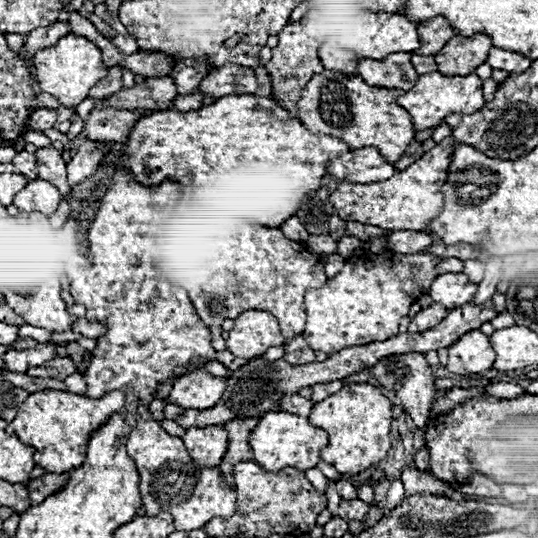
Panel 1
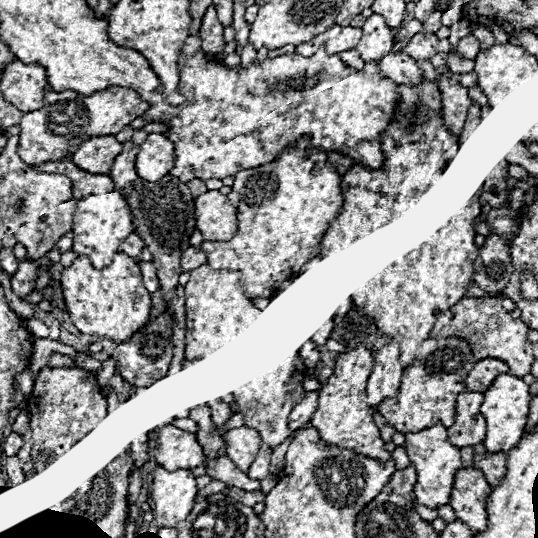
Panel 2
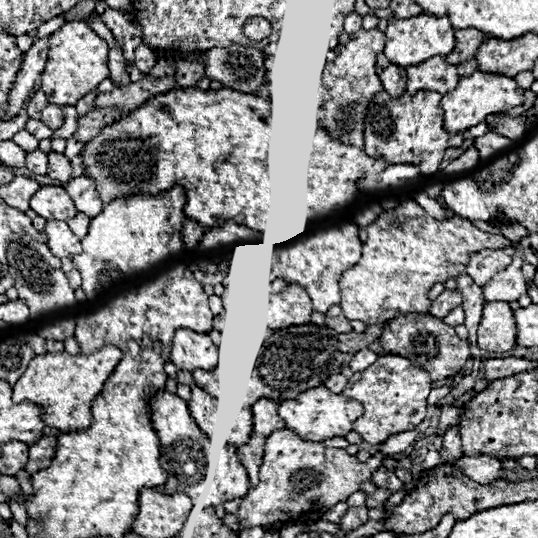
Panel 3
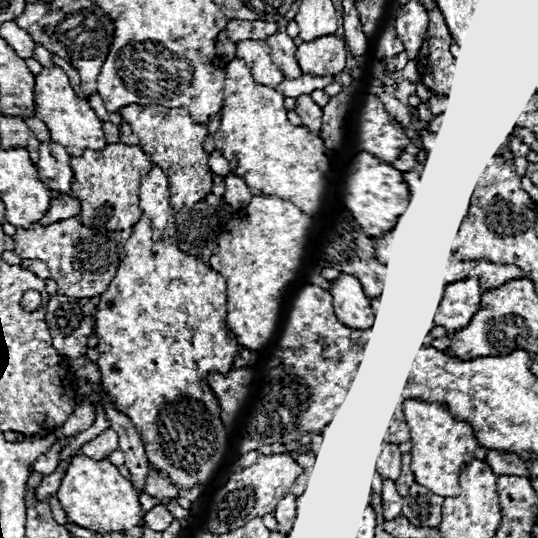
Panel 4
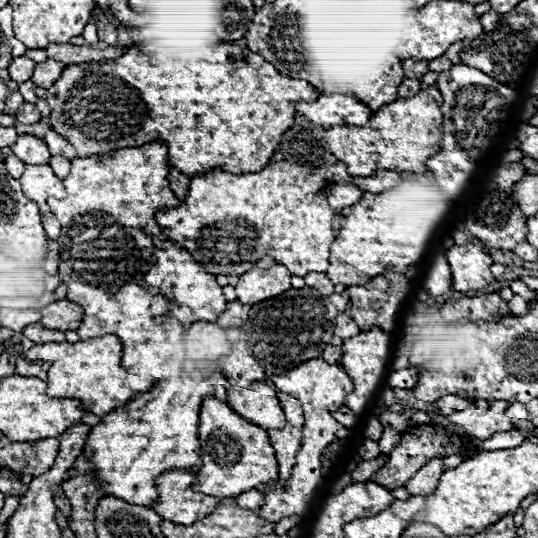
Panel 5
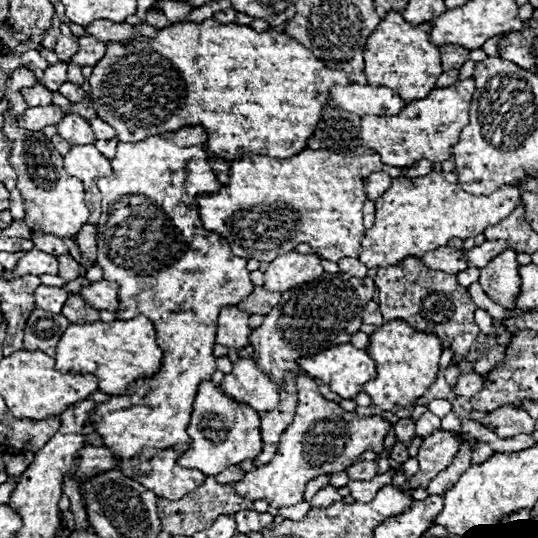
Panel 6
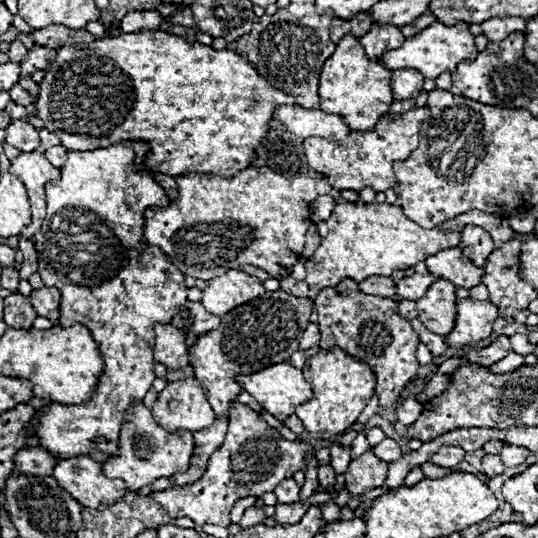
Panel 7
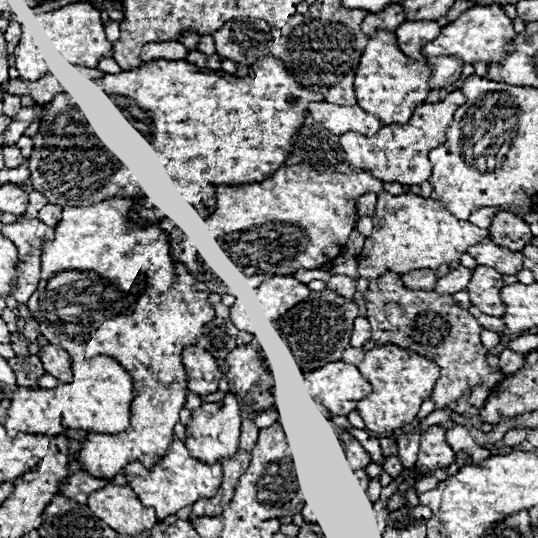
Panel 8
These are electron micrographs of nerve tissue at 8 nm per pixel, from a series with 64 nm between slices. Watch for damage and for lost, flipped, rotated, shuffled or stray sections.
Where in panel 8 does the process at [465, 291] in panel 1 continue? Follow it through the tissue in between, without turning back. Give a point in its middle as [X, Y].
[507, 262]

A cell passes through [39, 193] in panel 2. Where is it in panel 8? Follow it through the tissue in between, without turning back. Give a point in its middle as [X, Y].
[279, 479]

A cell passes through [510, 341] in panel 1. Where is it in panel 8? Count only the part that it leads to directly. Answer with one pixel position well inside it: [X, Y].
[526, 305]

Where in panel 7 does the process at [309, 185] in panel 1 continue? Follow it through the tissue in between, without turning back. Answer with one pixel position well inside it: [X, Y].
[201, 110]

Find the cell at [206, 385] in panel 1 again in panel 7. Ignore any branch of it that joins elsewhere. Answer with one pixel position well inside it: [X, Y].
[170, 348]

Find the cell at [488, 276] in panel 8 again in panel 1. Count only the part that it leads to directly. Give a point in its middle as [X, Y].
[471, 355]

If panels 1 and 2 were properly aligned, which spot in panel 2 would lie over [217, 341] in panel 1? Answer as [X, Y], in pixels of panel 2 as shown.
[219, 181]

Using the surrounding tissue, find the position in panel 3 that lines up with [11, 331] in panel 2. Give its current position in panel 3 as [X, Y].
[433, 488]

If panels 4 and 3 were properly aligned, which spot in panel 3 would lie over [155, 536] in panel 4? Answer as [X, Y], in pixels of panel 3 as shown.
[30, 109]

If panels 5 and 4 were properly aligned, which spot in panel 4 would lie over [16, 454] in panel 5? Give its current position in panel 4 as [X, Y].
[518, 517]

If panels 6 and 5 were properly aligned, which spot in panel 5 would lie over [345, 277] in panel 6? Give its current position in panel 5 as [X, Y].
[314, 290]

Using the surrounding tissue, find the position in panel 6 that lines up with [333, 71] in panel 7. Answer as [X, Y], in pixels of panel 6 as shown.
[379, 47]

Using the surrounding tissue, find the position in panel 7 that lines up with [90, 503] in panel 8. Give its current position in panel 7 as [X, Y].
[54, 475]

